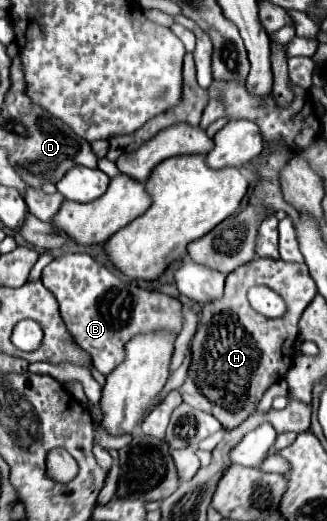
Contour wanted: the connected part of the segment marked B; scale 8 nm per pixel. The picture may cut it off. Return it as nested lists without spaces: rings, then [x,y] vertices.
[[[63,254],[43,268],[43,284],[59,302],[63,322],[73,340],[93,358],[101,374],[109,374],[123,362],[123,346],[135,334],[153,330],[181,330],[181,302],[159,292],[149,292],[115,276],[89,254]]]

